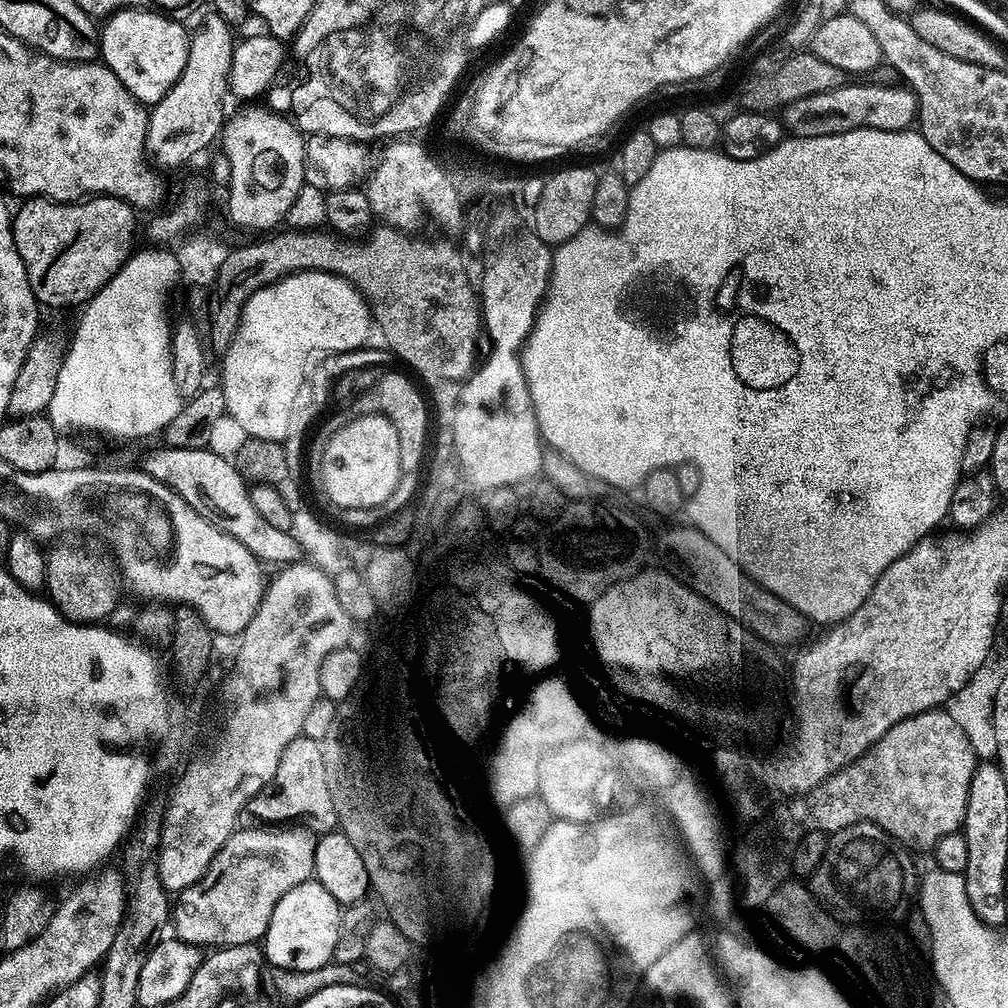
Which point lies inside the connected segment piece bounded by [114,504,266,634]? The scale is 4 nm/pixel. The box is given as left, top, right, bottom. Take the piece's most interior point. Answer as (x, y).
(214, 574)

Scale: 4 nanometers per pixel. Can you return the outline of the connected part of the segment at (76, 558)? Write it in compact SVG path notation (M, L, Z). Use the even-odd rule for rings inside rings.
M62 548L56 556L46 558L45 593L67 620L72 623L99 623L116 606L116 592L111 578L98 566L92 566L88 556L76 548Z

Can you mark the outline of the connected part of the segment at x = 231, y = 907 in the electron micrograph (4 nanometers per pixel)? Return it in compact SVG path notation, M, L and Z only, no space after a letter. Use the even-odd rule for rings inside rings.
M244 826L237 827L235 832L228 835L225 842L219 850L214 854L208 868L200 875L198 880L194 882L189 888L184 888L178 893L178 900L180 905L175 905L174 920L176 916L176 932L174 932L175 939L183 940L186 944L194 944L197 946L205 946L204 944L212 944L208 946L231 946L233 944L247 944L249 946L255 945L254 942L263 941L264 932L268 929L268 919L278 898L282 894L286 894L286 890L290 890L294 886L301 884L302 881L309 879L313 875L312 867L314 866L314 850L316 849L317 837L314 835L311 828L307 826L256 826L260 828L244 828Z

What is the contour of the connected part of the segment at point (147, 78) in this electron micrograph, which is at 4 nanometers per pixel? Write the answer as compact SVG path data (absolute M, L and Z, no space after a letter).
M121 8L107 17L99 29L99 59L145 106L157 104L178 82L186 66L190 32L180 24L183 23L179 19L156 10Z

